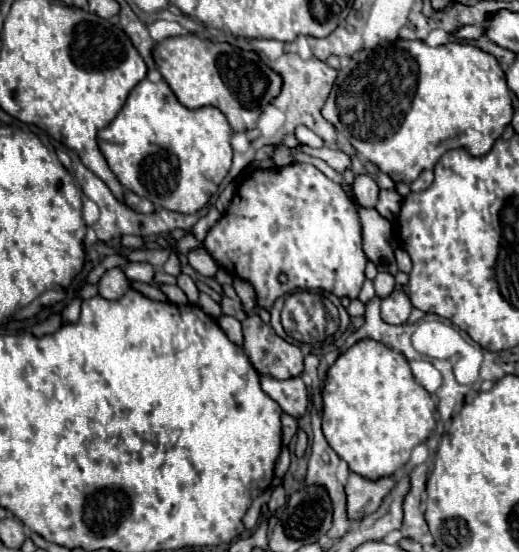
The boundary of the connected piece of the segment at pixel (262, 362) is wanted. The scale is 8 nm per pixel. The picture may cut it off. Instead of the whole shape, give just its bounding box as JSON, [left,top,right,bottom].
[242,314,304,380]

